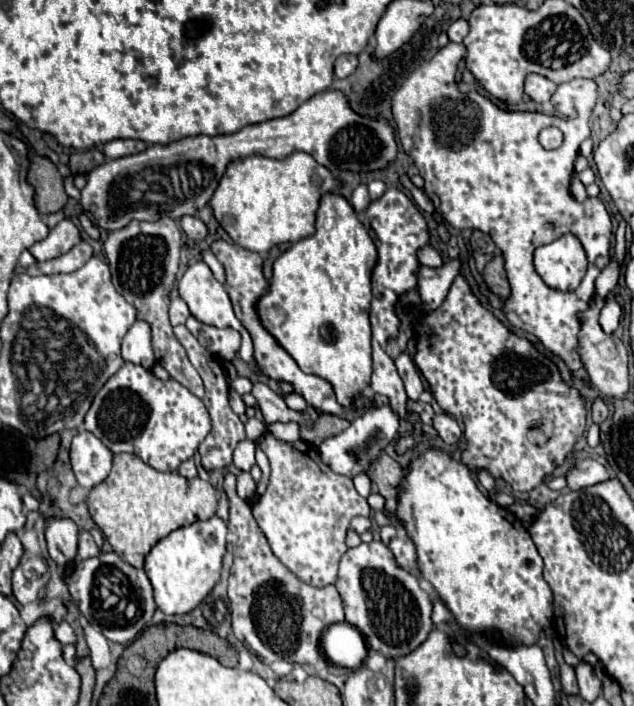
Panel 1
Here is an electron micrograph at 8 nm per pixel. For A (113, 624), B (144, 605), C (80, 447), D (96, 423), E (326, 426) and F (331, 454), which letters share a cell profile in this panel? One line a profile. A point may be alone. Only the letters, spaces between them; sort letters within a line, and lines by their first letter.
A B
C
D
E
F

